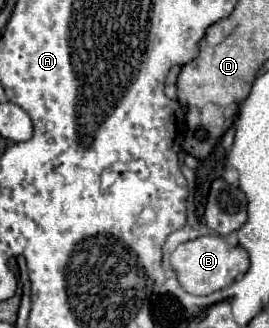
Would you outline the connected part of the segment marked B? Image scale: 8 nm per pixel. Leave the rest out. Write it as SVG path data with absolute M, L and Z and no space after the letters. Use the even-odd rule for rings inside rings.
M233 232L226 237L202 235L192 241L182 243L170 255L172 269L176 271L176 277L178 277L184 291L188 291L192 295L210 295L214 291L220 291L220 289L232 285L232 281L236 281L240 275L244 275L250 269L250 259L248 259L246 249L242 249L240 245L230 247L230 238L233 235L237 234Z

